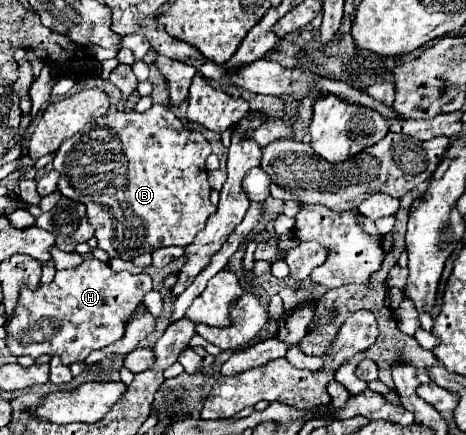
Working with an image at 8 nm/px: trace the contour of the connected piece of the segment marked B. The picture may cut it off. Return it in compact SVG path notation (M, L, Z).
M149 108L147 112L135 112L135 110L113 110L111 114L95 120L95 124L85 126L77 136L67 138L61 148L55 152L53 158L53 166L55 170L61 174L59 178L59 192L67 198L73 198L77 202L83 202L87 206L87 216L89 216L89 224L95 228L95 238L97 238L97 246L101 250L105 250L109 254L109 258L123 258L123 260L133 260L137 254L143 252L153 252L159 246L189 246L193 242L193 238L203 230L207 218L215 212L215 206L209 202L209 192L211 186L207 182L207 168L205 168L205 160L211 154L211 146L209 142L203 138L201 132L197 130L187 130L185 124L169 110L169 108Z

